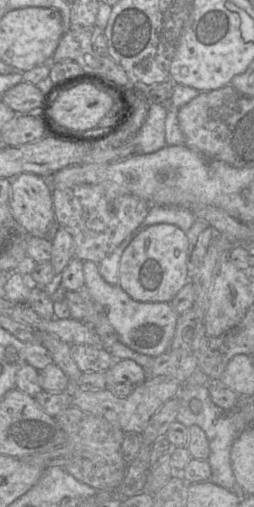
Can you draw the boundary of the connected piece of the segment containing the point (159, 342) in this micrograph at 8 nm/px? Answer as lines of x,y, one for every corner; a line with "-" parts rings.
83,261
84,289
99,303
115,330
118,340
132,350
151,357
166,353
175,335
179,314
169,302
140,302
131,298
119,285
107,283
99,272
98,264

